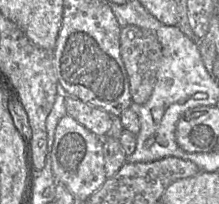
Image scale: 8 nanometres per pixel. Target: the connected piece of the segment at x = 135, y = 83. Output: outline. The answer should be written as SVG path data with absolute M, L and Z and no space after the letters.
M136 25L121 28L120 52L128 78L132 101L148 101L157 79L162 46L151 31Z

